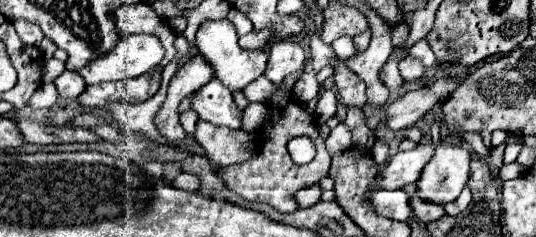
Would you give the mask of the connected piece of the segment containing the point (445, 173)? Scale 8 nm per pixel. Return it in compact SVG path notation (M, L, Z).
M438 119L431 127L432 141L436 144L435 156L417 180L417 194L435 204L453 202L461 194L469 180L471 162L471 154L465 148L441 141L441 126L442 120Z

